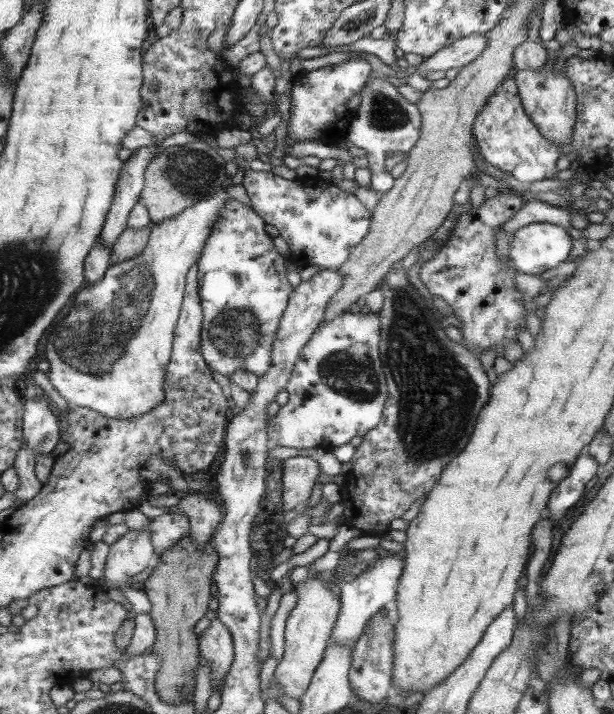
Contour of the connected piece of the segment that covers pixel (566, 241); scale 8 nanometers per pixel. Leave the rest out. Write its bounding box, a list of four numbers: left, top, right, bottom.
[510,222,572,275]

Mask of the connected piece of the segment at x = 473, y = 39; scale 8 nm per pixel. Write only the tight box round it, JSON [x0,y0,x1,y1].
[418,34,487,77]

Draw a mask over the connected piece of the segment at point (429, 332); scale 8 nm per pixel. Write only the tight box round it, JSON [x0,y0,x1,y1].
[340,263,490,535]

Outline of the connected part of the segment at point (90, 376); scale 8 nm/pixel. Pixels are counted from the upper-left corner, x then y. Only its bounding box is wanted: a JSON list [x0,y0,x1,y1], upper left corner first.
[46,191,229,419]

